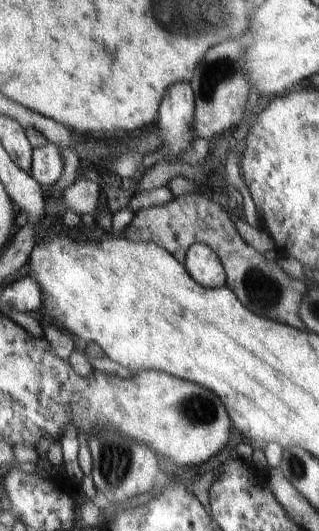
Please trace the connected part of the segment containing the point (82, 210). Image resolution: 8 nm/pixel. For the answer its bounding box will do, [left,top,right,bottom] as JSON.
[62,177,100,217]

